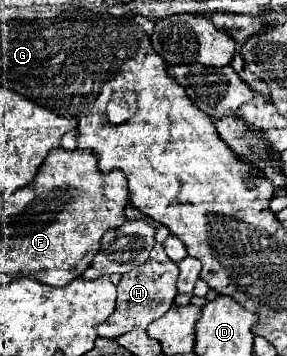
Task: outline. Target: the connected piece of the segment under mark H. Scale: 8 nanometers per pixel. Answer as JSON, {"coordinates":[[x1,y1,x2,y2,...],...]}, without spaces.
{"coordinates":[[148,260,144,262,142,266,136,266,134,270,122,274,120,282,118,282,118,298,116,298,116,310,112,312,112,316,102,322,96,330,98,330,98,336,106,336,110,340,130,332,132,328,146,328,152,320,164,316,170,306,174,304,174,298,178,294,176,290,176,278,178,278,178,266,174,262,154,262,154,260]]}

